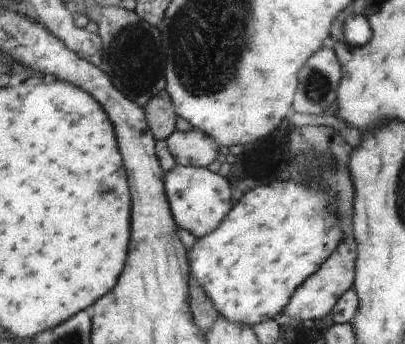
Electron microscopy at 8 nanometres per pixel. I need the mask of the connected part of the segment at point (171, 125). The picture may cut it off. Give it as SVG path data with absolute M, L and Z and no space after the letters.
M165 89L151 98L146 112L147 120L150 121L157 141L166 140L173 132L177 131L177 112L175 112L171 98Z

